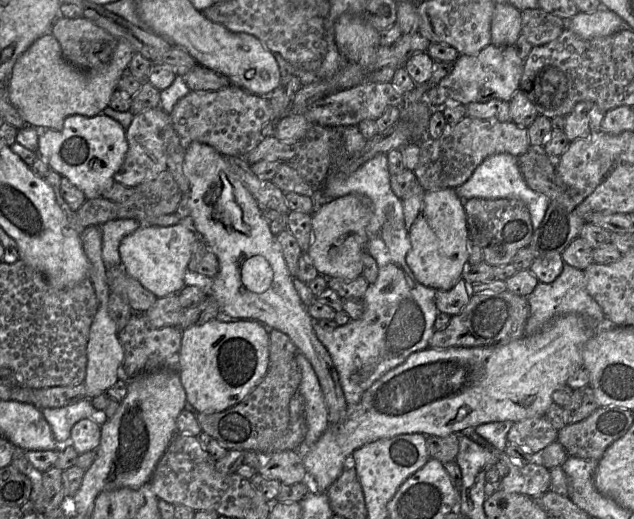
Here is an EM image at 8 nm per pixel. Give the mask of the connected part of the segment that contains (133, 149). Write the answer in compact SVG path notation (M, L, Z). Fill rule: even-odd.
M160 106L134 115L126 130L129 148L123 164L114 174L115 182L135 187L156 178L161 172L167 170L166 148L162 139L162 131L170 123L172 123L170 113L165 112Z

